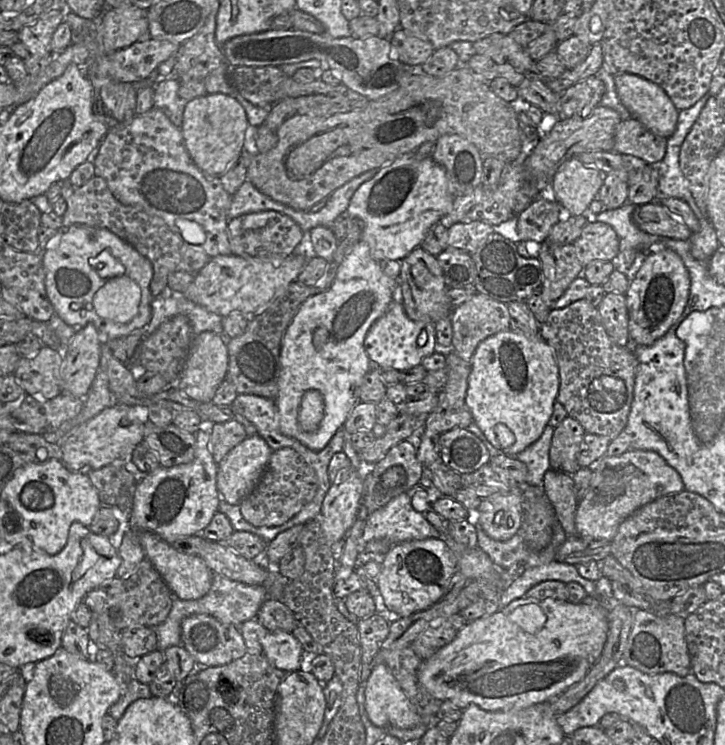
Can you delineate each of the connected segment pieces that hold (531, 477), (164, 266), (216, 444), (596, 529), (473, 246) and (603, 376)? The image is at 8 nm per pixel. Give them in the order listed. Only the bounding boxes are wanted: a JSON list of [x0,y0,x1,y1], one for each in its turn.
[[515,425,553,486],[61,176,211,296],[210,419,247,464],[575,451,684,542],[448,221,493,254],[539,299,638,440]]

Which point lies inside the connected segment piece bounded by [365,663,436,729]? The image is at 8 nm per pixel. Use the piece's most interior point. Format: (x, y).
(386, 705)

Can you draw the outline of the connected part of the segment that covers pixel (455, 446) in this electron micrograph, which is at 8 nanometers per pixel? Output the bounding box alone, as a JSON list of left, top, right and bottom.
[439,427,490,474]

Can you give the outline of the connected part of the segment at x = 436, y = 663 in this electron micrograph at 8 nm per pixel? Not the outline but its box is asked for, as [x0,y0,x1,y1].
[418,597,608,711]

